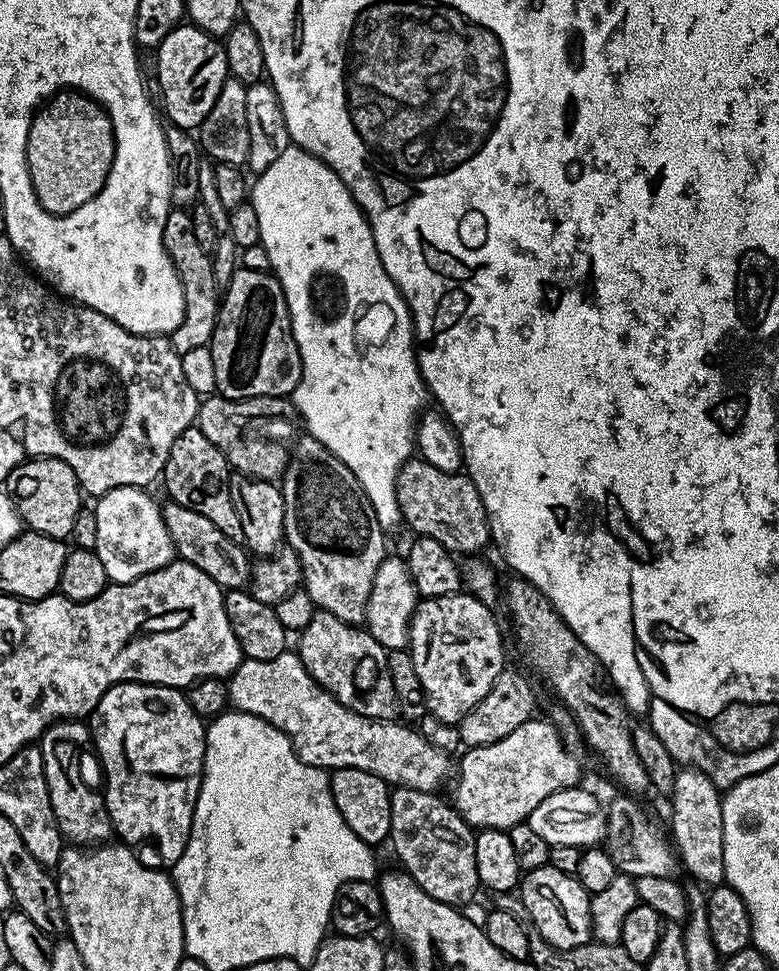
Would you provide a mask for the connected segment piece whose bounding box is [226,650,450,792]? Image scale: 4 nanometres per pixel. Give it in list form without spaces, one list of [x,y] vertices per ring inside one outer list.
[[[286,650],[278,654],[278,658],[269,660],[241,659],[232,675],[227,677],[226,685],[229,705],[235,711],[254,714],[270,722],[270,726],[274,726],[279,732],[286,733],[292,742],[292,749],[296,751],[296,757],[310,766],[325,770],[334,768],[366,770],[370,774],[378,774],[378,778],[382,778],[389,786],[413,788],[423,792],[436,792],[439,784],[450,776],[449,753],[438,750],[438,746],[430,746],[430,742],[422,738],[419,730],[407,723],[371,720],[342,706],[342,702],[335,700],[325,688],[316,683],[316,679],[306,670],[306,666],[295,651]]]

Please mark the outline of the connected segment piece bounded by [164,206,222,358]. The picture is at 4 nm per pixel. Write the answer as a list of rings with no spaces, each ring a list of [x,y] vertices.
[[[176,206],[171,209],[164,227],[164,249],[182,282],[184,295],[184,313],[182,322],[170,334],[172,349],[181,358],[187,357],[187,352],[196,352],[199,348],[207,349],[212,342],[212,335],[216,329],[216,320],[220,316],[221,295],[213,276],[213,257],[209,249],[203,248],[198,242],[198,234],[194,234],[192,212]]]

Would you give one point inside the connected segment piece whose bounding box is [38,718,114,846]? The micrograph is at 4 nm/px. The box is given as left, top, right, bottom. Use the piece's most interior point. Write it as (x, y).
(82, 817)

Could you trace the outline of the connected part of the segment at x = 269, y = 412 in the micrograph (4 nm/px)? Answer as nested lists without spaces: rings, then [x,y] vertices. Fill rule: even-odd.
[[[219,394],[211,395],[205,401],[203,399],[197,407],[196,426],[202,430],[202,434],[226,453],[229,465],[239,475],[272,483],[279,481],[288,464],[289,449],[283,443],[259,436],[246,438],[244,432],[246,433],[248,423],[255,419],[291,417],[294,412],[291,399],[282,396],[259,396],[249,400],[228,400]]]

